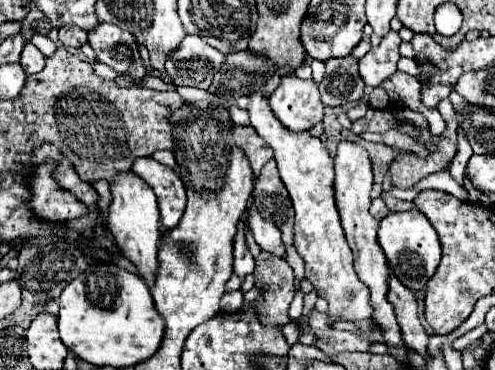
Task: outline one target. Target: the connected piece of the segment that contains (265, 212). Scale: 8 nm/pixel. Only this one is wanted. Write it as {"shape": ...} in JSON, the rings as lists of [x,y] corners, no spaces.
{"shape":[[[275,159],[267,161],[265,167],[261,169],[261,175],[255,183],[253,191],[255,207],[261,213],[263,219],[273,221],[279,231],[283,233],[283,241],[287,247],[285,261],[291,265],[295,273],[295,289],[299,289],[299,281],[303,279],[303,259],[295,249],[295,235],[293,235],[293,205],[289,199],[289,193],[279,177],[279,169]]]}

